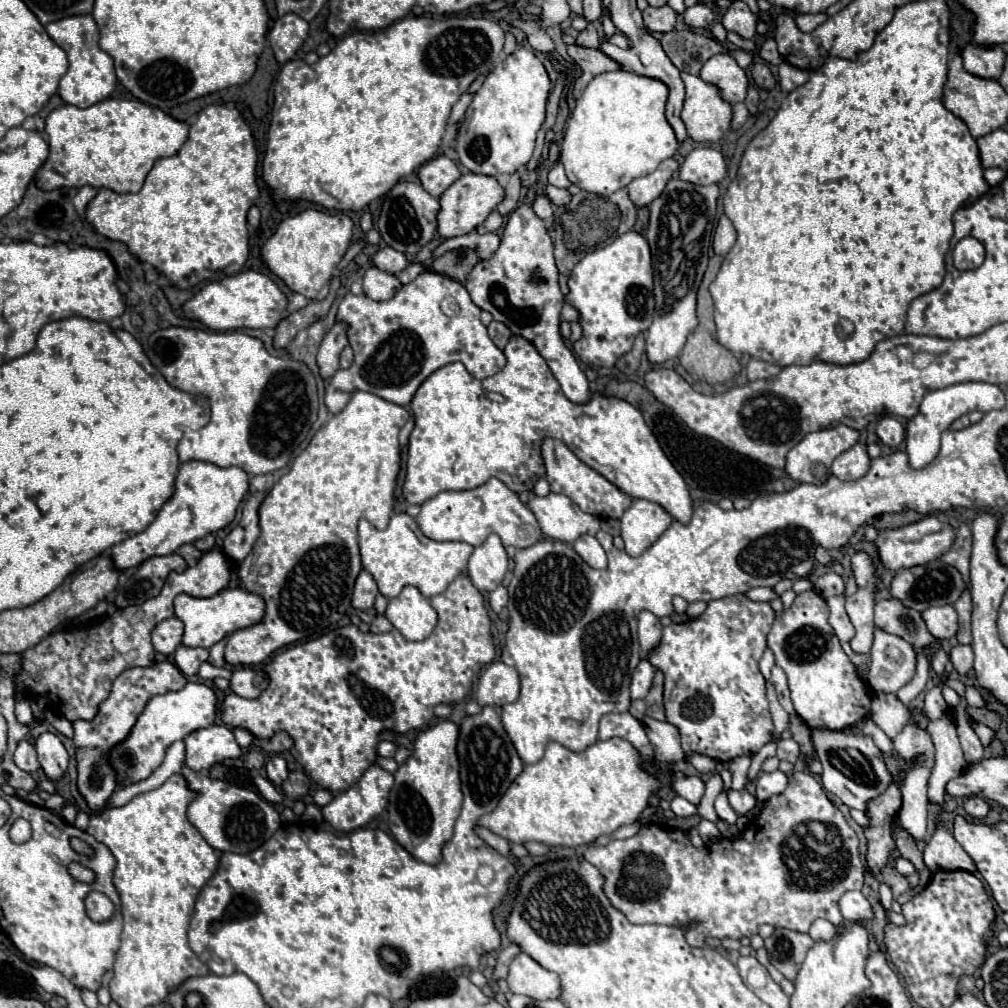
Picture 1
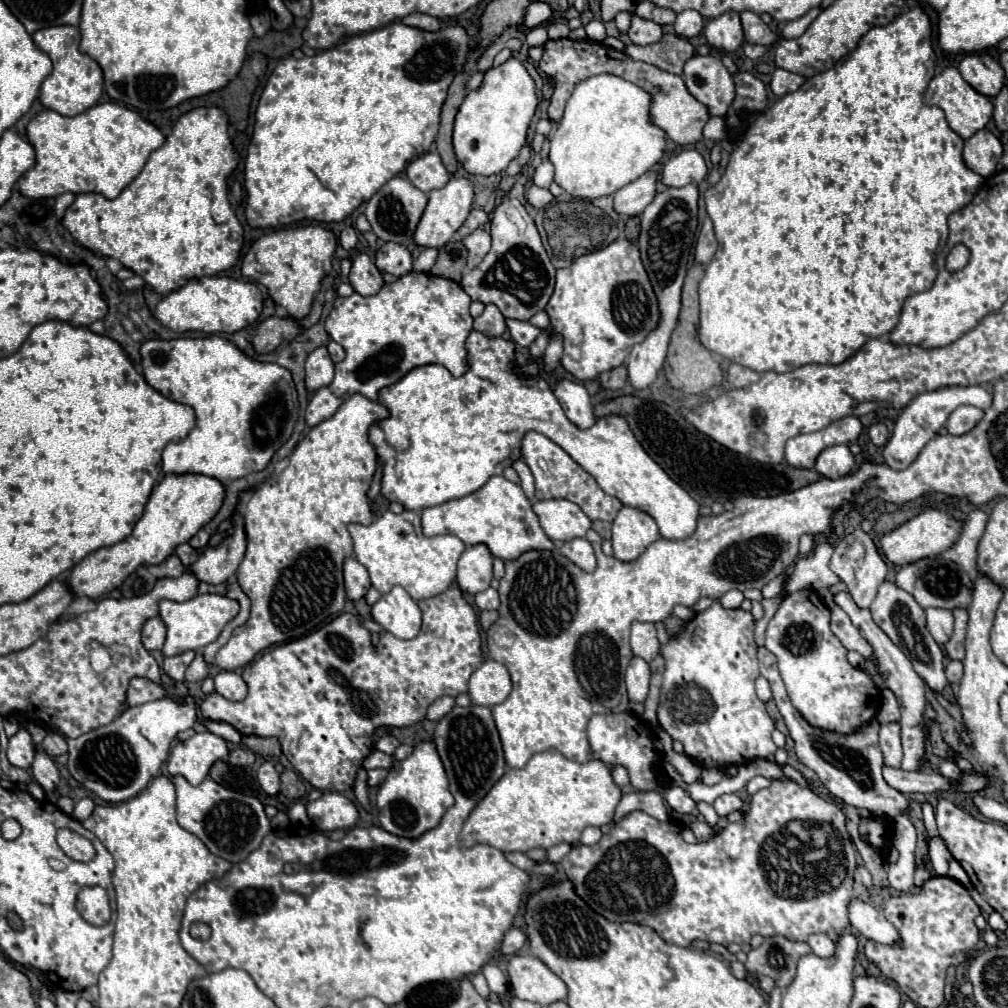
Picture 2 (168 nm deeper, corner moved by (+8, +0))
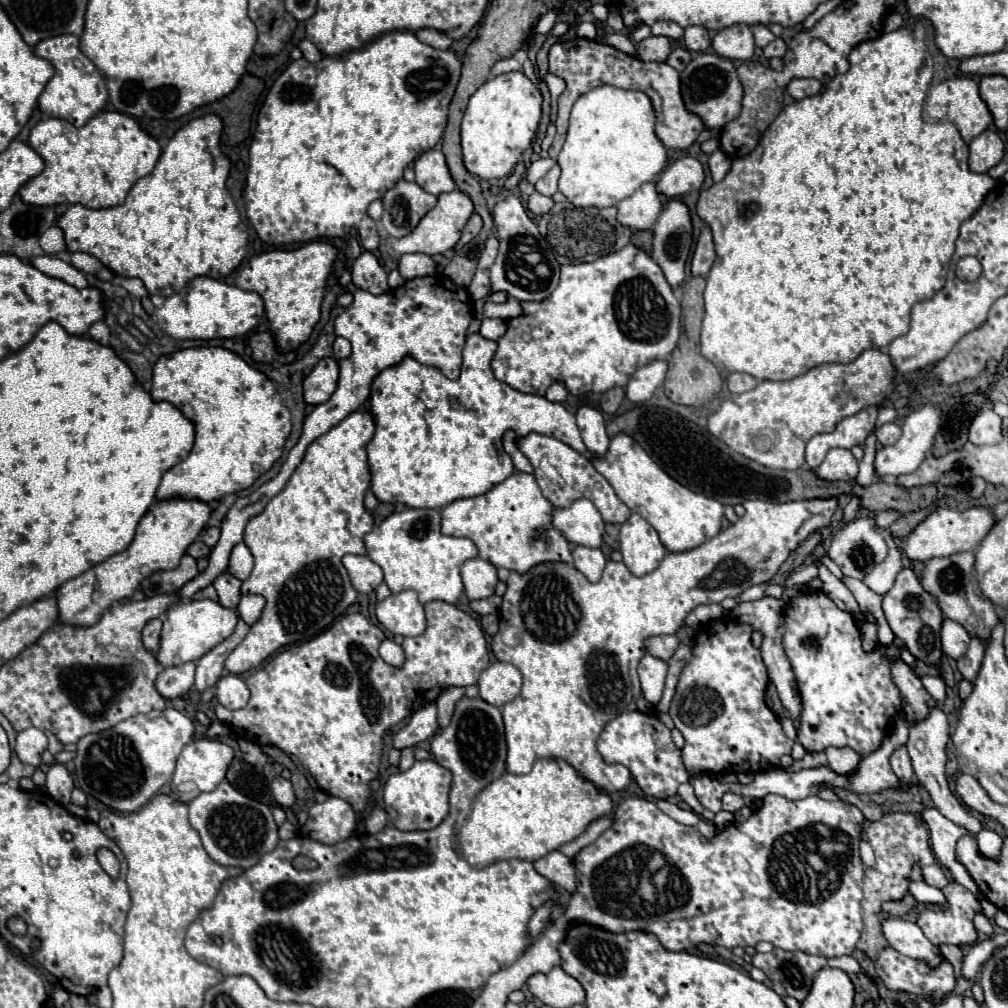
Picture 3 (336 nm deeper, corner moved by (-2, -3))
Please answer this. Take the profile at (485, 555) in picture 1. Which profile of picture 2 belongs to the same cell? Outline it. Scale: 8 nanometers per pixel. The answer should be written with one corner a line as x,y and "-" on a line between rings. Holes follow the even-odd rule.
476,544
464,550
458,560
458,586
466,594
478,594
490,588
492,582
492,552
486,544

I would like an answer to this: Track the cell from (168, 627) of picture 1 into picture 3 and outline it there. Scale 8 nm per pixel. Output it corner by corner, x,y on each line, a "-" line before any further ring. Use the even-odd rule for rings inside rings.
152,619
146,623
146,627
142,629
142,643
150,653
158,651
158,643
160,643
160,631
162,631
162,619

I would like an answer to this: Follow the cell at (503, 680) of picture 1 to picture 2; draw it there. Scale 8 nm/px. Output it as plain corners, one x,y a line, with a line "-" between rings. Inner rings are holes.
486,660
468,680
468,696
472,704
494,706
508,698
512,690
510,674
504,664
496,660

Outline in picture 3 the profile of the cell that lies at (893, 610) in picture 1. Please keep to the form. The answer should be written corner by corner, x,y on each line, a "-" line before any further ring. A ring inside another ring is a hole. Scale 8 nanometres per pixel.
902,569
896,577
894,587
884,595
882,609
886,613
886,621
896,637
900,637
908,651
930,665
938,665
942,657
942,645
940,645
940,629
942,629
942,611
936,603
936,597
928,591
924,591
918,575
912,569

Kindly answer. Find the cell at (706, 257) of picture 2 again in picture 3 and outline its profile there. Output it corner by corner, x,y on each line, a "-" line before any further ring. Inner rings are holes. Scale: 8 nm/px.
704,227
700,231
698,243
696,243
696,249
694,249
694,255
692,255
690,271
692,271
692,275
704,277
710,271
712,263
714,263
714,241
710,237
710,229

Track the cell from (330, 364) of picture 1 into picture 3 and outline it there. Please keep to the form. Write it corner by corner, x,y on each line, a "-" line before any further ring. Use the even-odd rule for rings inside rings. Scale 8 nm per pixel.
322,359
312,373
304,379
304,401
308,405
320,405
322,401
328,401
334,393
338,383
338,363
336,359

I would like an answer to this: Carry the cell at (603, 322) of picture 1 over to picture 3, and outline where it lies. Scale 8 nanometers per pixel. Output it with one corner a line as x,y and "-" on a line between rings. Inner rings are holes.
626,245
624,249
620,249
616,253
610,253
610,255
604,255
600,259
592,261
592,263
562,265
560,267
560,283
558,283
558,287
554,289
554,293
550,297
546,297
544,301
520,301
520,305
522,305
522,315
512,317
512,319
506,321
508,329
498,339
498,349
496,349
494,359
490,363
492,371
494,371
494,377
498,381
510,385
512,389
520,391
520,393
544,395
546,389
556,381
564,383
566,391
576,395
576,397
582,397
582,395
588,395
588,393
606,393
612,387
626,387
628,379
634,375
636,369
640,369
640,367
644,367
644,365
648,365
650,361
656,361
656,359
668,359
668,355
674,351
674,347
678,343
678,337
680,337
680,303
674,297
674,291
668,285
662,269
642,249
638,249
634,245

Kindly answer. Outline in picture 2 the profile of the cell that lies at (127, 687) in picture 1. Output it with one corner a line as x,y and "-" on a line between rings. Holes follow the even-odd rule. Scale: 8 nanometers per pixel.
132,678
130,686
128,686
128,694
126,694
126,706
138,706
144,702
152,702
152,700
160,700
166,696
166,688
164,684
156,684
148,678

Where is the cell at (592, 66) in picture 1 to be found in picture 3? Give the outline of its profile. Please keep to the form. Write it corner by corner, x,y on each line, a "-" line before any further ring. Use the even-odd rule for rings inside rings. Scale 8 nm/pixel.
577,35
572,41
562,41
550,47
548,53
548,63
550,63
550,73
558,75
566,81
564,93
558,97
558,119
556,119
556,137
552,147
548,149
548,155
552,159
558,157
562,143
566,139
566,129
568,129
568,117
574,101
584,95
586,91
600,87
600,85
612,85
620,89
632,89
632,91
642,91
650,97
652,107
656,111
656,137
664,143
664,147
672,149
688,149
700,131
704,129
702,121
694,117
692,113
686,113
686,107
682,105
680,97
680,81
678,81
678,71
670,67
668,63
644,63
638,61
636,57
630,57
610,45
596,43
590,39
584,39

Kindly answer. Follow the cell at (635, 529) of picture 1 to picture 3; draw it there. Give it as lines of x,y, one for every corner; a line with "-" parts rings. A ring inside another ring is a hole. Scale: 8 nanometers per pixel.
632,513
620,529
620,553
628,571
640,577
658,567
666,555
666,549
660,543
656,529
648,525
638,513

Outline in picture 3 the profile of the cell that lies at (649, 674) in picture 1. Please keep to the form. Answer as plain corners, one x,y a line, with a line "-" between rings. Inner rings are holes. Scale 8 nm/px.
648,653
642,657
642,661
638,665
642,693
652,705
656,705
660,701
660,697
662,697
666,671
668,671
668,663
654,657
654,655
648,655

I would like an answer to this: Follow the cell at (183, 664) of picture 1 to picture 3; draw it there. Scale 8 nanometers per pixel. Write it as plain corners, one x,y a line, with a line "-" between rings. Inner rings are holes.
184,663
178,667
166,667
156,677
156,689
164,699
176,699
182,693
190,691
194,685
194,663

